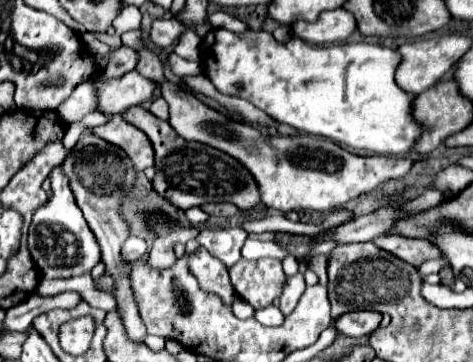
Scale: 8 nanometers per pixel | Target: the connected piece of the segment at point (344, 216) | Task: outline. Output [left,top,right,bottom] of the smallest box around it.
[320,209,352,229]

